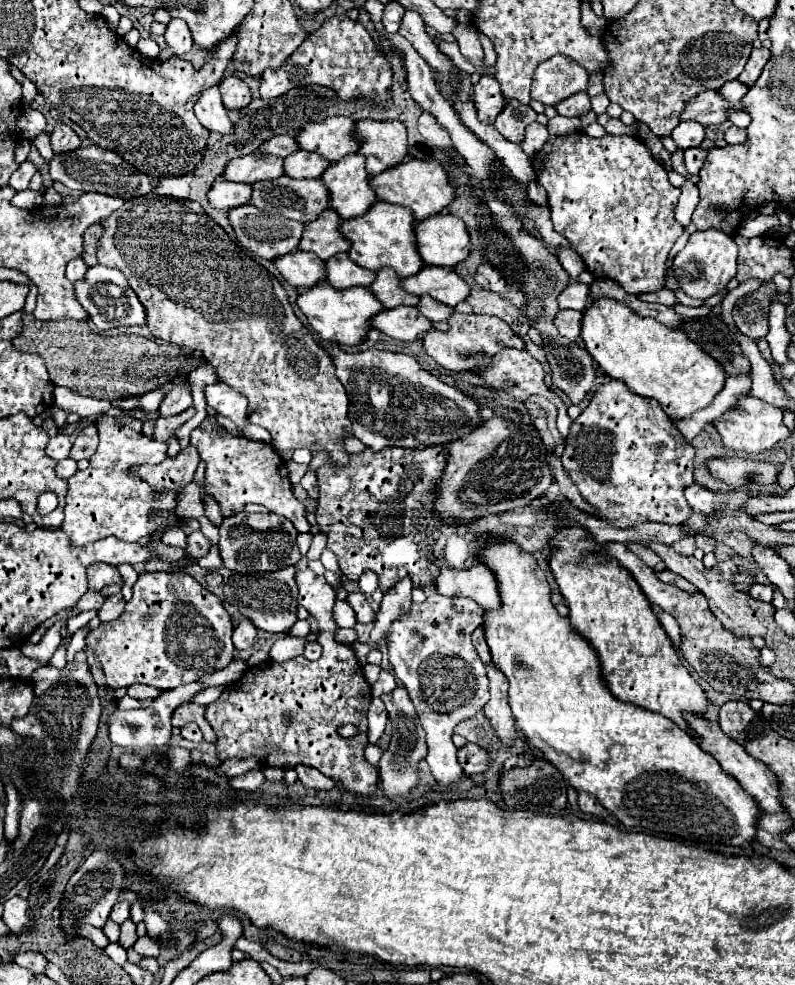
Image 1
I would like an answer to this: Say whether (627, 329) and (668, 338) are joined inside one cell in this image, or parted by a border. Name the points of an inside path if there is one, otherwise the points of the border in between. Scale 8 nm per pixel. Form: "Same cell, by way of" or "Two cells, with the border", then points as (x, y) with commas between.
Same cell, by way of (645, 340)

